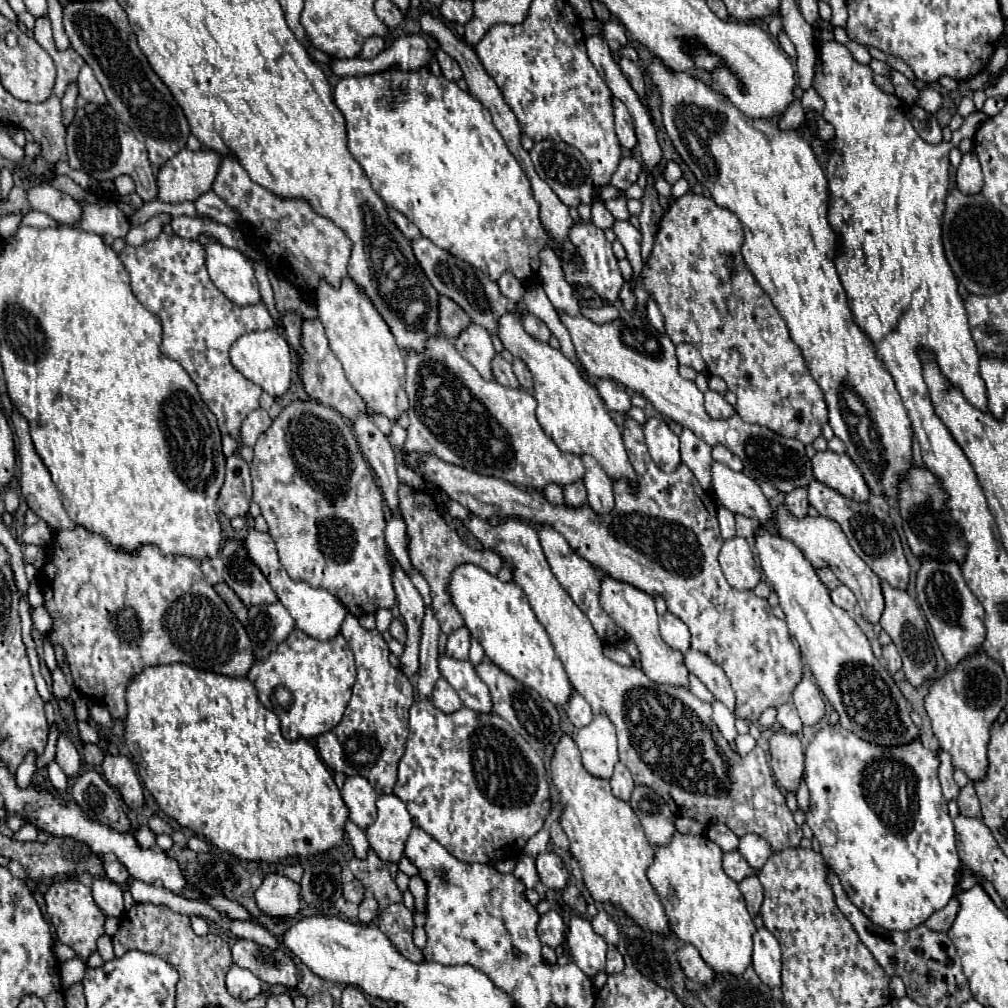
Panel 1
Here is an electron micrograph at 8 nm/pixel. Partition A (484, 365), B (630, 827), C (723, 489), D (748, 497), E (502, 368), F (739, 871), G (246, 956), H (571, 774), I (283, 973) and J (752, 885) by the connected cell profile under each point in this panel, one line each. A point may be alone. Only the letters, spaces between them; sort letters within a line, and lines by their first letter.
A
B H
C D
E
F
G I
J

